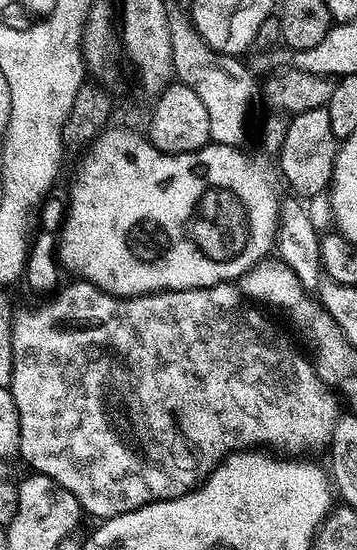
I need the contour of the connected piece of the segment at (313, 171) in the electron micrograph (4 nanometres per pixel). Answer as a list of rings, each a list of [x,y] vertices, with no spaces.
[[[325,107],[320,109],[308,109],[308,113],[300,113],[289,120],[287,137],[284,139],[283,147],[276,154],[278,167],[286,178],[286,183],[291,187],[293,194],[302,201],[314,199],[317,195],[325,196],[330,186],[330,179],[334,175],[334,162],[338,156],[340,140],[332,133],[332,124]]]

